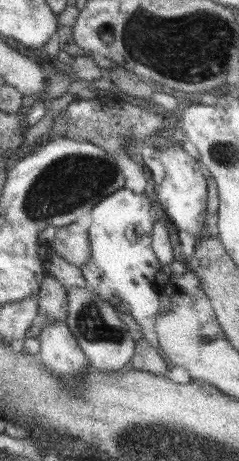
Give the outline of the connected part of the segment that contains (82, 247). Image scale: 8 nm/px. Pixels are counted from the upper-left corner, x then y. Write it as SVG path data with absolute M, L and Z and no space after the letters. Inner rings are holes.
M84 221L57 228L54 238L54 252L69 264L84 265L90 257L86 224Z

